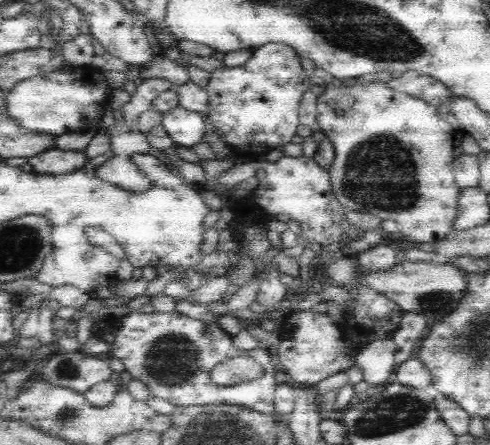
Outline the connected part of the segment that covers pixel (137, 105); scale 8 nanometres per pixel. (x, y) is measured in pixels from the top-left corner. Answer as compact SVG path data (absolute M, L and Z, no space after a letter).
M151 77L151 79L141 81L141 85L139 85L137 91L133 93L131 101L129 101L129 103L125 105L125 109L123 109L123 111L125 111L125 121L127 121L127 125L139 121L141 115L143 115L143 111L153 105L155 97L157 97L159 93L167 91L169 87L173 87L173 85L171 85L167 79L161 79L161 77Z

